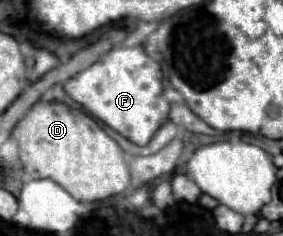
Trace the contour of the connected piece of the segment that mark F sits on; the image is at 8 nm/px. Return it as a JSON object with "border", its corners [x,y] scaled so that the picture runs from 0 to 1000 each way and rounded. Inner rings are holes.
{"border":[[[420,199],[336,267],[336,301],[286,301],[230,352],[237,403],[300,453],[300,470],[364,513],[442,589],[519,614],[548,555],[597,513],[597,436],[576,411],[569,275],[498,199]]]}

